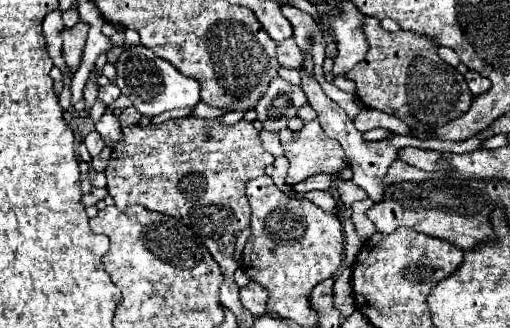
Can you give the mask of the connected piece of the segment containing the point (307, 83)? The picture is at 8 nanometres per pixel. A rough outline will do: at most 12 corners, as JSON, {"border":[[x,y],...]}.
{"border":[[303,67],[301,89],[323,131],[353,165],[353,183],[375,203],[397,159],[385,141],[365,141]]}

